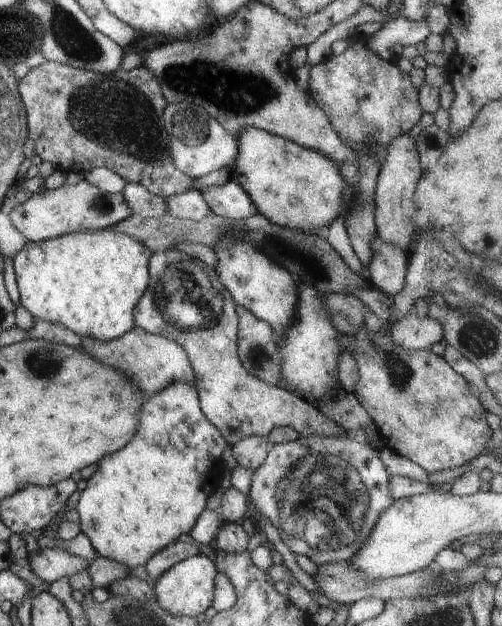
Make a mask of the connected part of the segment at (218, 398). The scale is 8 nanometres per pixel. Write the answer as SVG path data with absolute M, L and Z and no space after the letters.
M174 250L156 251L148 263L150 282L148 288L134 307L134 327L144 328L146 332L163 336L178 343L189 354L194 369L195 388L197 389L200 406L206 418L220 430L220 434L233 445L250 435L268 436L270 431L278 427L294 428L301 436L347 436L346 430L336 424L332 418L322 412L308 400L303 400L292 391L280 386L272 386L254 378L240 364L238 356L237 332L239 318L236 312L234 297L220 282L218 273L210 266L184 252Z

